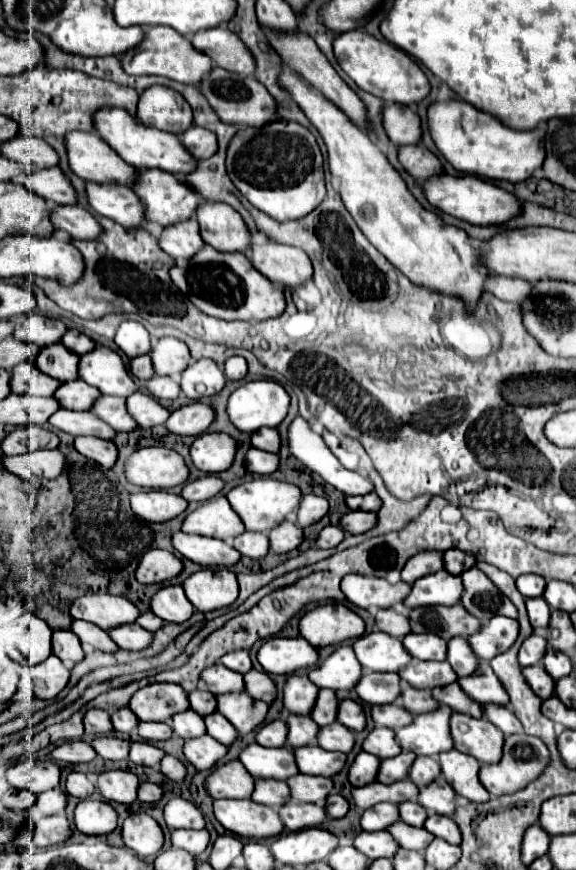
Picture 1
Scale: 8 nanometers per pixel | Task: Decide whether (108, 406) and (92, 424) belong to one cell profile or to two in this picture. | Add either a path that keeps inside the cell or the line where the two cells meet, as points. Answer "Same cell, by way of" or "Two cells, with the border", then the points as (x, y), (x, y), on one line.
Two cells, with the border (91, 410), (95, 412), (99, 419), (108, 423), (118, 432)

